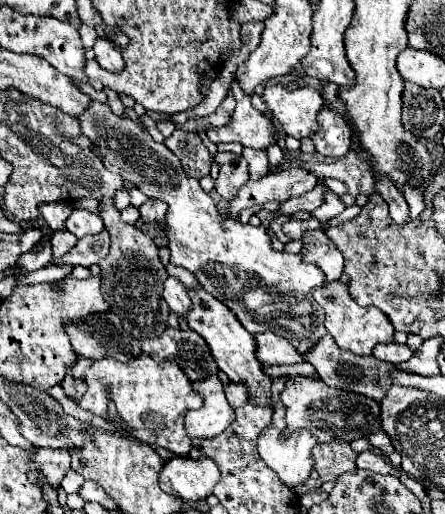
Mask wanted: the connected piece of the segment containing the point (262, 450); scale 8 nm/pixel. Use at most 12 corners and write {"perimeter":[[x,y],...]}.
{"perimeter":[[283,377],[273,381],[273,425],[259,437],[259,455],[281,483],[301,495],[311,475],[309,431],[279,441],[285,409],[277,395]]}

